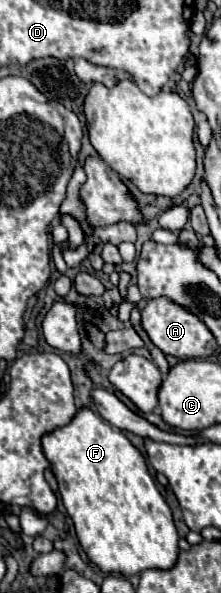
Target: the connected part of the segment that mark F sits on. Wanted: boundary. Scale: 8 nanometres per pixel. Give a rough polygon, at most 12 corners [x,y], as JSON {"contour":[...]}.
{"contour":[[91,407],[45,433],[105,573],[169,569],[179,535],[145,457]]}

